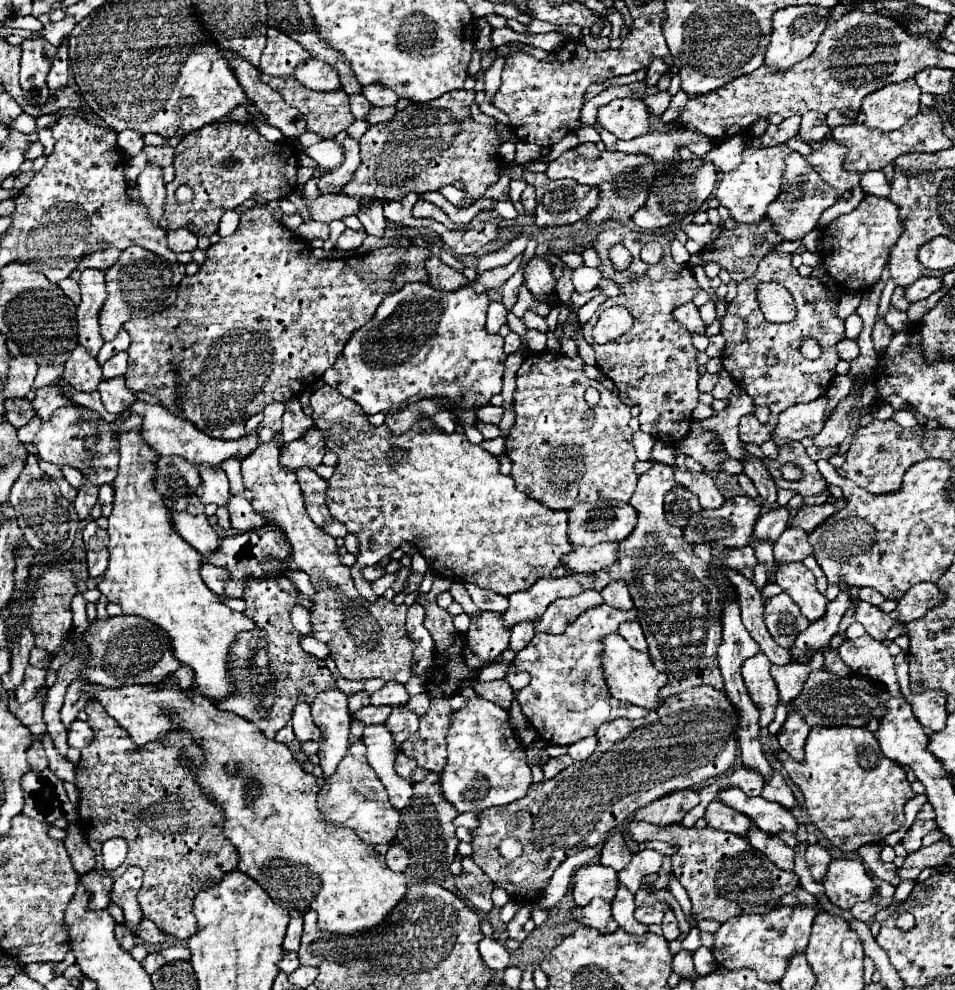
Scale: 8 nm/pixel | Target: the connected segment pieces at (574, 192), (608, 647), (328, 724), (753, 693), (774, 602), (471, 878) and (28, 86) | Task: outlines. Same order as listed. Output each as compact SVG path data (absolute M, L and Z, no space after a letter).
M522 170L522 176L528 184L532 184L536 188L536 226L564 226L564 224L574 224L584 220L596 206L598 206L598 190L590 188L590 186L580 186L574 180L550 180L546 174L540 172L530 172L530 170Z
M620 634L604 636L602 644L604 644L604 650L602 650L602 674L604 674L604 682L606 682L608 690L610 690L610 694L616 700L624 700L624 702L648 708L648 710L660 706L662 702L658 700L656 694L666 684L666 674L658 672L652 666L650 656L646 652L634 650Z
M338 688L320 692L312 704L312 718L322 730L320 742L320 768L324 770L324 780L336 772L338 762L348 750L350 734L350 710L346 704L346 694Z
M758 652L754 658L746 660L742 666L742 678L754 706L760 710L760 728L767 728L774 718L774 708L778 704L778 688L770 676L770 660Z
M784 592L768 600L768 604L764 606L764 618L772 638L786 650L794 646L796 636L810 624L796 602L792 602L792 598Z
M460 855L462 858L462 874L454 876L456 888L460 894L464 894L464 900L468 900L480 914L488 914L492 910L490 894L494 890L494 882L474 864L470 858Z
M42 36L26 38L22 42L20 86L26 98L34 104L42 104L50 96L46 86L46 74L50 70L50 62L54 60L54 54L56 54L56 46L52 46Z

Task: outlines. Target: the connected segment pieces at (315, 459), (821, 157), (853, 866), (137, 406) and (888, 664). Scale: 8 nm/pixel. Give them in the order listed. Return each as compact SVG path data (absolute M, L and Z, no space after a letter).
M312 424L302 438L284 444L282 464L288 470L298 468L316 468L322 464L322 456L326 452L326 438L318 428Z
M828 140L820 150L814 150L810 156L806 156L806 160L822 176L822 180L834 186L840 194L860 184L860 174L850 174L844 170L842 166L844 154L846 154L844 146L838 146L834 140Z
M834 858L824 876L826 896L832 904L850 910L856 902L870 900L876 892L872 878L866 874L862 862Z
M134 402L134 406L130 406L130 410L136 412L136 414L140 414L140 416L144 416L144 432L142 432L142 434L144 434L146 442L148 442L160 456L176 454L176 456L188 460L188 462L194 464L194 466L208 464L210 468L218 468L218 470L220 470L220 466L222 466L224 460L228 460L228 458L240 458L240 460L244 460L244 458L250 456L250 454L258 448L258 444L260 444L260 440L258 440L260 426L258 426L254 432L246 434L246 438L240 438L240 440L216 440L216 438L210 438L210 436L206 436L204 432L200 432L190 420L184 420L184 418L180 418L180 416L170 414L170 412L168 412L164 406L160 406L160 404L152 406L152 404L146 404L146 402Z
M864 634L856 640L844 640L838 652L842 660L852 668L853 674L882 684L892 698L900 694L894 670L894 656L882 642Z

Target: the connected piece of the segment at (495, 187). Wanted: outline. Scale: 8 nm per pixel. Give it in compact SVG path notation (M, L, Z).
M501 177L496 184L493 184L492 186L488 187L483 197L494 200L510 201L510 181L511 179L509 177Z

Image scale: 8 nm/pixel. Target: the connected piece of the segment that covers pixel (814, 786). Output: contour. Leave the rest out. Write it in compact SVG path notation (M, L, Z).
M814 726L808 734L804 762L792 760L786 752L776 752L776 756L782 762L782 766L786 768L790 780L804 794L806 810L808 810L812 824L820 828L820 832L830 840L832 846L836 846L844 852L854 852L864 844L882 842L882 838L900 830L900 826L904 824L904 804L916 796L910 788L910 782L906 780L904 768L898 766L896 762L890 762L882 754L878 740L866 728L850 728L850 726L820 728L820 726Z

